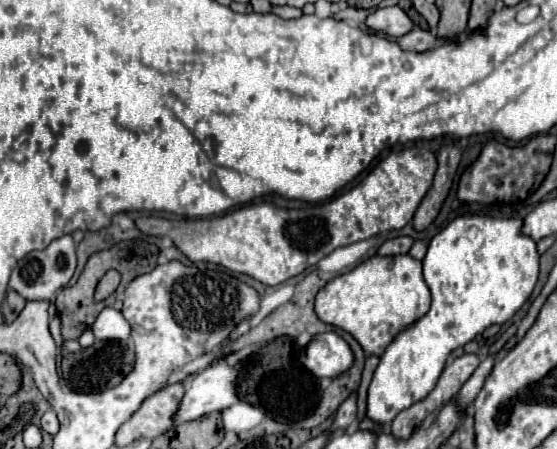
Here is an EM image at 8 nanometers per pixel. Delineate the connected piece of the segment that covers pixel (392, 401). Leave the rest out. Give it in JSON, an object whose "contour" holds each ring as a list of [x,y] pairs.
{"contour":[[[485,213],[461,215],[443,227],[429,243],[427,255],[423,259],[423,277],[431,291],[431,309],[413,321],[409,327],[397,333],[397,337],[387,345],[373,373],[367,397],[367,417],[383,427],[387,427],[395,415],[413,403],[421,401],[437,383],[447,357],[465,343],[473,341],[477,333],[483,333],[491,325],[503,325],[509,321],[521,305],[531,297],[533,287],[539,277],[539,251],[537,241],[521,233],[523,219],[503,219]]]}

